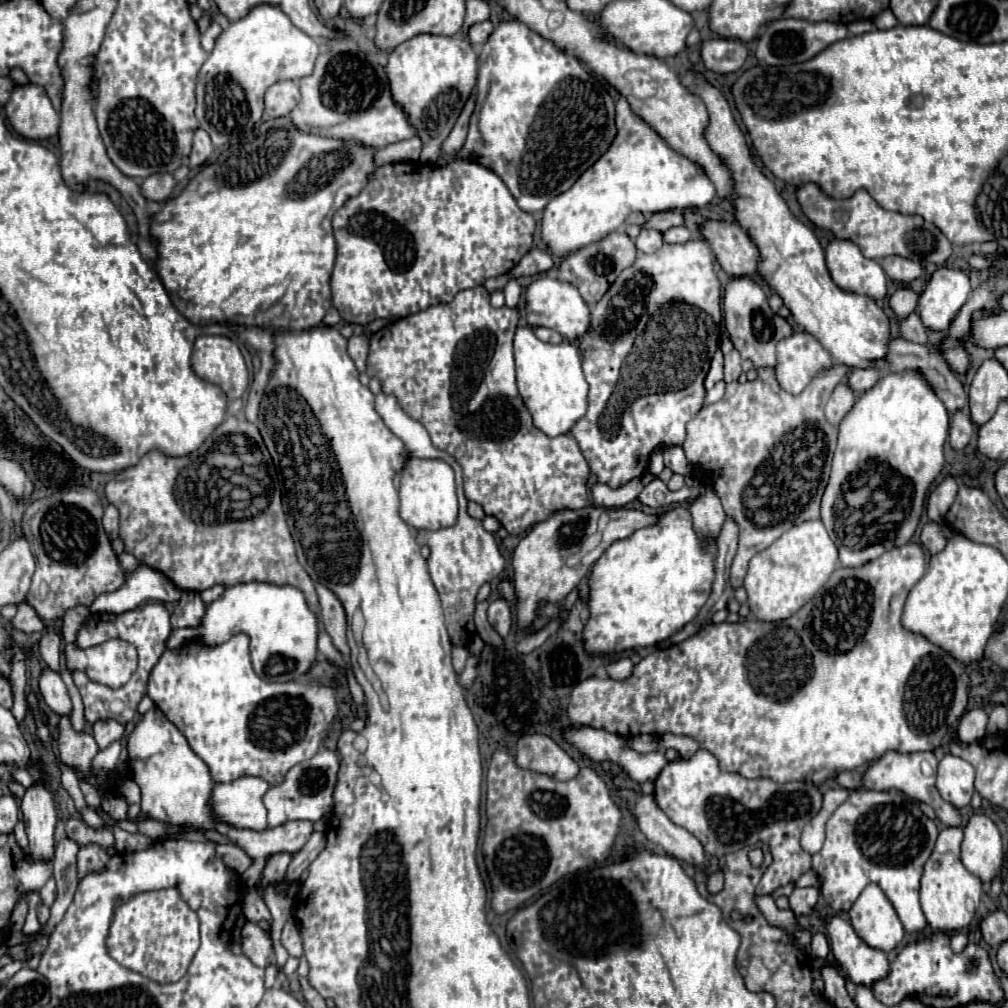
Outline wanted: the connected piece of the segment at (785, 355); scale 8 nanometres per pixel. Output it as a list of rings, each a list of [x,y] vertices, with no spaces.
[[[801,331],[777,343],[775,377],[787,393],[799,395],[815,373],[823,367],[831,367],[831,363],[829,351],[825,351],[813,335]]]

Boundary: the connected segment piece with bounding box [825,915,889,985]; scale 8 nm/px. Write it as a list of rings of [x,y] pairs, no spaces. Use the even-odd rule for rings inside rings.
[[[831,915],[825,919],[825,927],[831,951],[853,983],[871,985],[889,973],[887,955],[869,947],[845,917]]]

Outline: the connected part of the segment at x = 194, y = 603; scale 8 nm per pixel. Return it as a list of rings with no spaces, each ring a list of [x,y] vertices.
[[[183,591],[181,601],[177,603],[175,613],[171,615],[173,629],[179,627],[197,627],[205,615],[205,605],[195,591]]]

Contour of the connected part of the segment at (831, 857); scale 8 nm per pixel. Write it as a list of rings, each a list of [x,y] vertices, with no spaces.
[[[853,791],[827,821],[825,845],[813,855],[813,871],[821,881],[823,899],[835,911],[847,913],[859,893],[869,883],[877,883],[893,903],[905,931],[921,931],[927,921],[919,907],[919,879],[937,833],[935,821],[923,815],[915,799],[889,791]]]

